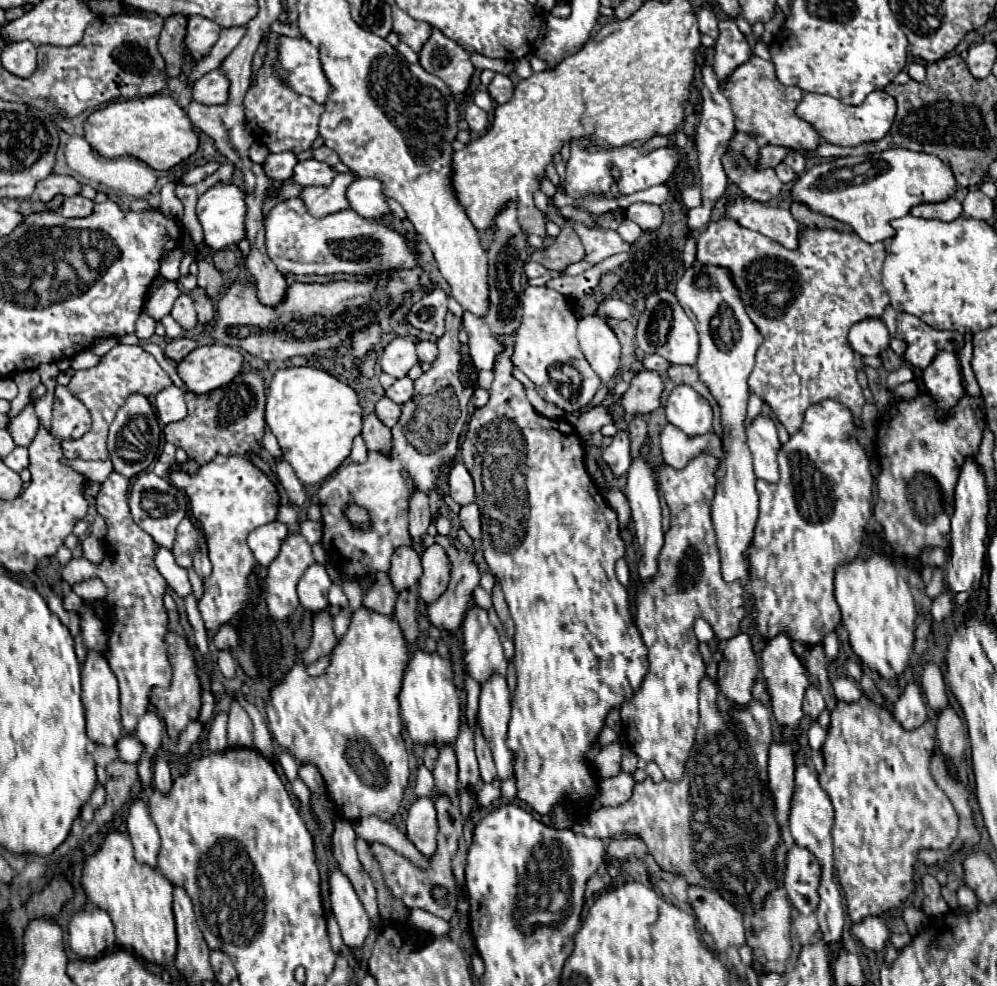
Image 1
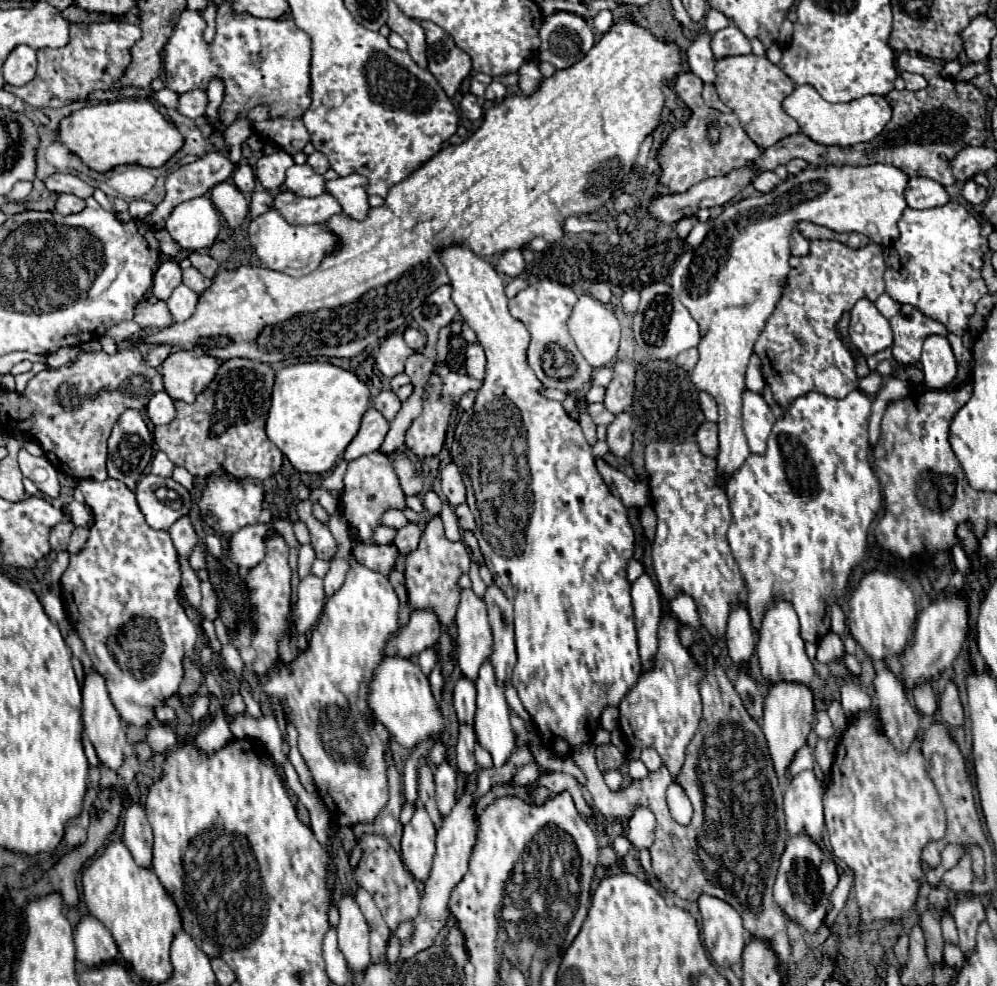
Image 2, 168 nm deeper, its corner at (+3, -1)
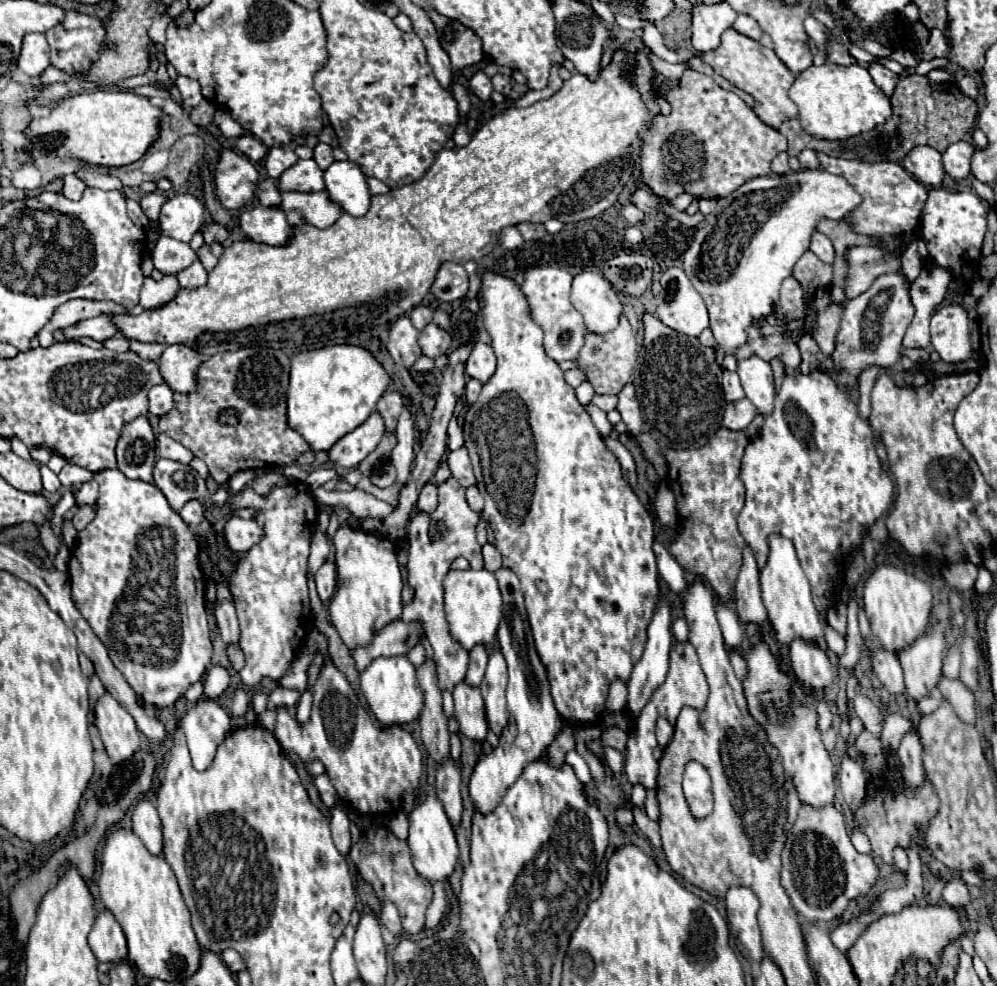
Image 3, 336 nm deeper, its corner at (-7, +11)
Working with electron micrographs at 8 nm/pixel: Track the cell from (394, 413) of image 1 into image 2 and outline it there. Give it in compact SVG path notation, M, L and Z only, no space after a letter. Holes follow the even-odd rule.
M369 408L363 416L363 422L361 422L357 436L351 440L351 444L341 454L341 460L351 462L359 456L365 456L365 454L379 450L385 434L387 434L387 426L389 426L389 422L383 418L383 414L379 414L375 408Z

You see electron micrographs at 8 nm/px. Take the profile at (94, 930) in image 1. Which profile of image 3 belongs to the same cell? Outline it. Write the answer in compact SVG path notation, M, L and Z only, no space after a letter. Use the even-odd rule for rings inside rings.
M109 910L97 914L95 924L89 932L89 946L99 962L121 962L127 958L125 934Z

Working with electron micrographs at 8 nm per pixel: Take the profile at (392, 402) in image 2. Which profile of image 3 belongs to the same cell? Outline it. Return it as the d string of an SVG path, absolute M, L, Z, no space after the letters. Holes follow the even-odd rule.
M393 390L393 392L385 392L377 404L377 410L383 414L385 418L385 424L387 424L387 430L395 430L397 426L397 418L401 414L401 408L403 408L403 396Z

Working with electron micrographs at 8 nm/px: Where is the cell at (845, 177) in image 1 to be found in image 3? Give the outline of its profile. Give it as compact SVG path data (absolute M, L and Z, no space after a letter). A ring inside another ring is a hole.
M823 168L797 170L785 176L759 176L739 186L733 194L717 200L715 212L707 216L695 232L695 238L683 256L683 270L707 304L711 332L717 340L717 364L723 370L737 370L737 348L747 342L747 328L755 320L773 312L779 302L781 282L793 274L793 266L807 252L809 238L817 222L821 218L843 220L859 204L861 196L853 190L853 186L845 178L829 174Z

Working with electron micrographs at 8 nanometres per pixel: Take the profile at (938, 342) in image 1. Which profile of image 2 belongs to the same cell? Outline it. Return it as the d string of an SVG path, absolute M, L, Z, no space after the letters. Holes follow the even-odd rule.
M903 304L899 314L891 318L891 328L895 334L893 358L903 364L915 364L921 358L923 340L931 334L947 336L947 328L921 314L915 306Z

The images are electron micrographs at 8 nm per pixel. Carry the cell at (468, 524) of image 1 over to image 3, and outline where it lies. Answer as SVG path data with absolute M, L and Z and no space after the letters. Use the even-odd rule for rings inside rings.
M475 486L467 488L467 504L471 506L471 510L475 510L477 514L483 510L483 496L479 494L479 490Z

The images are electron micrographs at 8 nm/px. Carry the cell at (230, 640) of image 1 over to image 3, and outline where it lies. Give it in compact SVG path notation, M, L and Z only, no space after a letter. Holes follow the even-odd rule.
M101 470L101 472L95 472L93 474L93 480L99 484L99 498L97 498L97 516L95 516L95 520L79 534L79 540L77 540L77 548L73 550L73 554L71 554L71 560L69 560L69 574L71 574L71 588L73 588L73 602L75 602L75 606L77 606L77 610L81 612L81 616L89 622L89 626L91 626L91 630L97 634L97 638L107 646L107 650L109 650L109 654L113 654L111 656L111 660L113 660L113 664L115 664L115 668L125 676L125 680L127 680L127 684L135 690L135 694L147 704L147 706L155 706L155 708L169 708L169 706L173 706L175 704L175 700L177 698L181 698L183 696L183 692L187 690L187 686L191 686L191 684L195 684L197 680L201 680L201 676L205 674L205 670L207 670L207 666L209 666L209 662L211 662L212 654L213 654L213 646L210 638L210 628L209 624L207 624L207 616L205 616L205 576L203 576L203 572L201 572L201 566L199 566L199 546L197 546L197 540L195 540L195 536L193 536L193 532L189 530L189 526L181 520L181 516L175 512L175 510L171 510L171 506L167 504L167 498L161 494L161 490L155 486L155 484L149 484L149 482L141 482L141 480L131 480L131 478L127 478L121 470ZM87 572L87 576L79 576L79 574L85 574ZM129 580L139 580L139 588L131 582L129 584ZM127 588L127 590L125 590ZM125 592L125 594L123 594ZM123 594L123 598L121 600L125 600L125 602L131 602L131 606L133 606L133 610L131 610L131 614L129 616L119 616L119 618L115 618L117 622L113 622L115 626L119 626L117 630L113 630L113 634L119 638L119 640L113 640L113 644L111 644L111 630L109 630L109 620L111 620L111 614L113 614L113 602L115 602L115 606L117 606L117 598ZM109 630L109 632L107 632ZM117 642L121 642L119 646L123 646L123 650L127 652L127 656L125 654L119 654L117 652Z

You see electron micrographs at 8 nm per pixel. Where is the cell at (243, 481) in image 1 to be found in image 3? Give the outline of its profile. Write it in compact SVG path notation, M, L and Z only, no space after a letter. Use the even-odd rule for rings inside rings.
M241 470L241 472L237 472L237 474L233 474L233 476L229 478L227 490L229 490L231 494L237 494L237 492L241 492L241 490L247 486L247 482L253 480L253 478L255 478L253 470Z

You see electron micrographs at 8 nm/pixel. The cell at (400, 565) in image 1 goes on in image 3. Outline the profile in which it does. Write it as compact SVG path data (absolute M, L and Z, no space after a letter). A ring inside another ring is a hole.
M429 482L423 486L423 490L419 494L417 510L421 510L423 514L431 514L435 508L437 508L437 488Z

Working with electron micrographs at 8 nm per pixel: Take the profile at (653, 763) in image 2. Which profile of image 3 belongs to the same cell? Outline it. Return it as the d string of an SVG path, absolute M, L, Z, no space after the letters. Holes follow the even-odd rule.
M663 718L657 720L657 742L659 742L661 748L665 748L669 744L669 740L673 738L673 732L675 730L667 720L663 720Z

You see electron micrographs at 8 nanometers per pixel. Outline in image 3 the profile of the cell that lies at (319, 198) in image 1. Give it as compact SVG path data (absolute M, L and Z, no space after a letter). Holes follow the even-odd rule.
M281 192L281 210L287 214L291 226L311 224L315 228L327 228L341 216L341 206L323 192Z

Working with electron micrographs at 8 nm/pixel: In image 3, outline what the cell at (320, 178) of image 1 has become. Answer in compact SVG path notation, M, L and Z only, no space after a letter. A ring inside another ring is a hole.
M313 158L297 160L279 178L279 190L299 190L299 192L319 192L325 190L323 170Z

